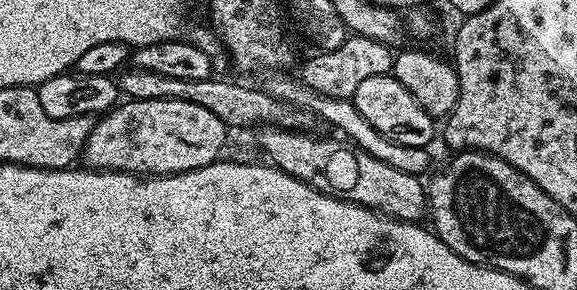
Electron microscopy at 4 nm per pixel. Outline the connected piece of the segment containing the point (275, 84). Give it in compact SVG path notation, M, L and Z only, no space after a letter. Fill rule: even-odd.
M273 74L267 83L267 91L275 98L291 102L295 106L305 108L313 113L318 121L325 120L327 123L341 130L356 147L363 152L371 154L380 161L387 162L389 166L401 170L403 173L411 173L413 175L424 175L425 171L430 171L431 158L426 149L419 147L399 146L398 143L391 142L390 139L383 138L381 134L361 114L359 110L355 110L352 100L344 100L343 98L327 98L320 96L318 92L311 91L307 85L301 83L300 79L289 76L277 76L281 74Z

